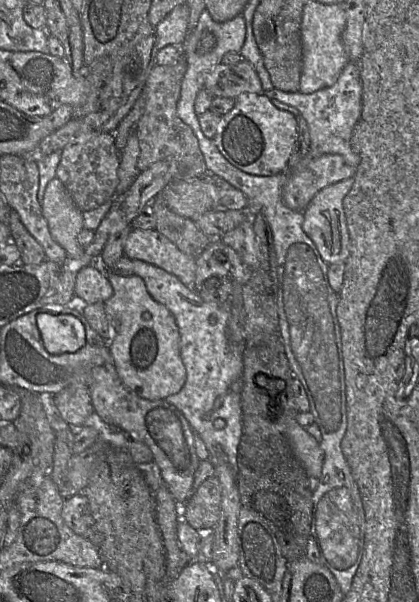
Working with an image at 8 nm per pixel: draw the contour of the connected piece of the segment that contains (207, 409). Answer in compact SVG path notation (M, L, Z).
M133 260L133 272L144 280L151 297L174 315L179 328L186 381L179 392L165 400L183 413L209 454L215 446L221 446L235 472L243 429L240 395L243 344L233 344L229 340L229 302L205 301L175 275L142 260Z

